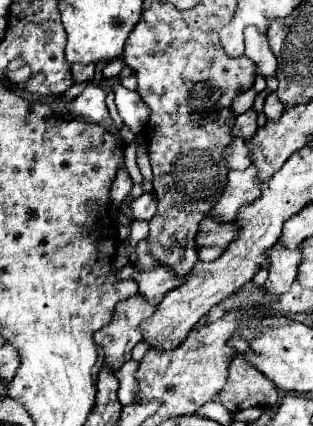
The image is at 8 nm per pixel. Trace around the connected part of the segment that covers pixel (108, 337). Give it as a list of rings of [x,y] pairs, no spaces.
[[[134,294],[114,308],[114,318],[108,326],[94,332],[94,342],[104,348],[104,360],[112,370],[118,370],[130,360],[132,348],[142,340],[140,324],[156,312],[142,294]]]

